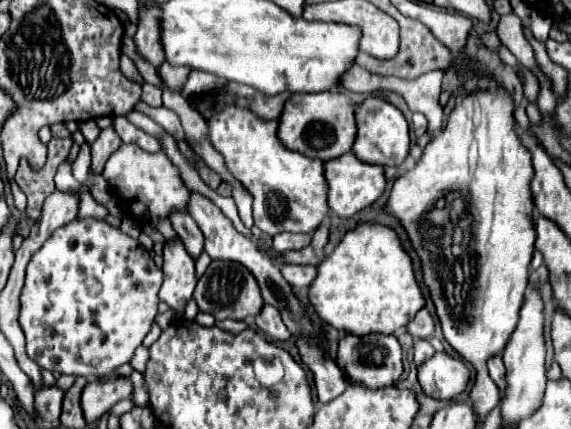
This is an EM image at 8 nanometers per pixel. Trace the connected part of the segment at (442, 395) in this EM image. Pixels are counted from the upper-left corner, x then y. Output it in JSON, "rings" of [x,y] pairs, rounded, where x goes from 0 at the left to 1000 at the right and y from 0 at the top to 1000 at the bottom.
{"rings":[[[764,823],[732,855],[732,888],[743,916],[760,930],[799,930],[823,893],[823,860],[806,837]]]}

